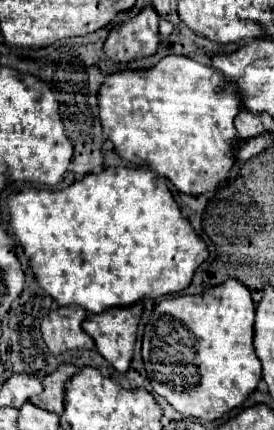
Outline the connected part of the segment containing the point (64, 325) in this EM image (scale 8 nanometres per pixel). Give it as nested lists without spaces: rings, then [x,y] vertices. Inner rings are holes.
[[[63,306],[49,312],[49,316],[45,316],[45,320],[41,322],[43,340],[49,346],[49,350],[53,354],[63,354],[67,350],[77,348],[93,350],[95,344],[91,336],[87,336],[81,328],[81,322],[85,318],[87,310],[81,306]]]

